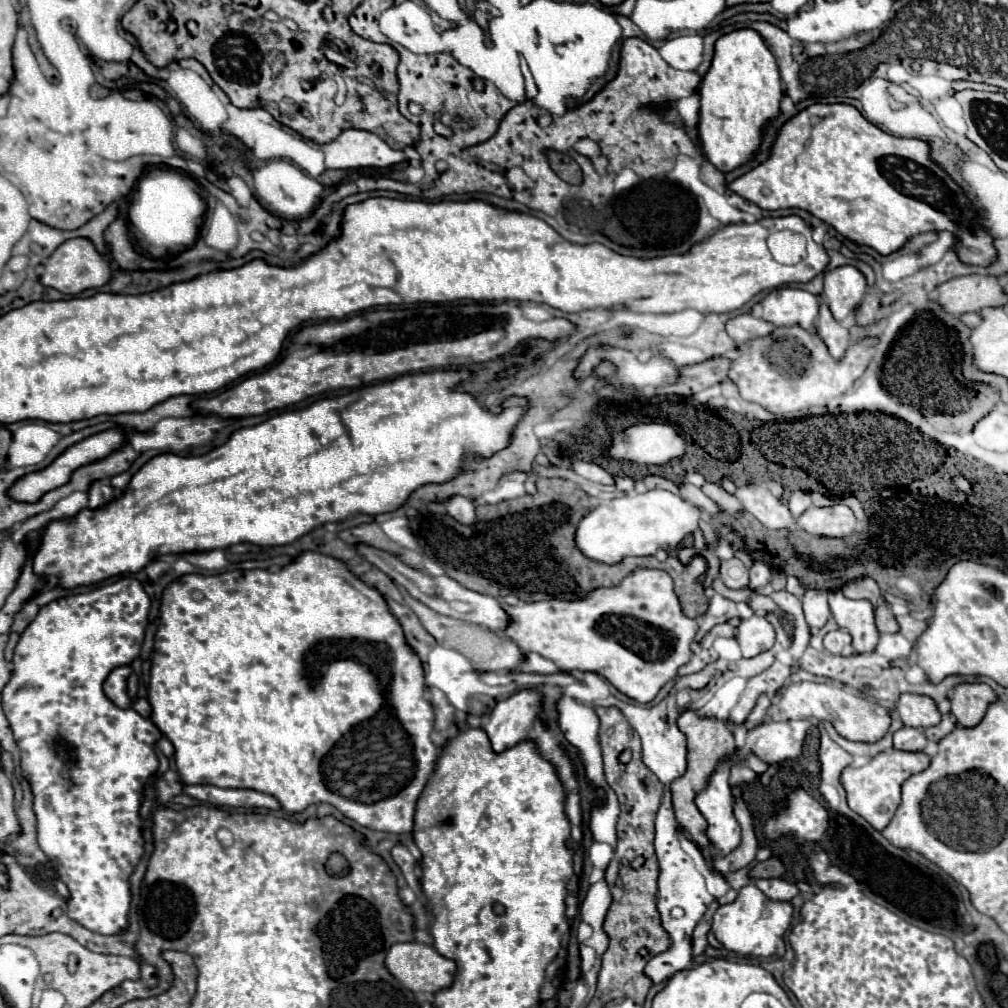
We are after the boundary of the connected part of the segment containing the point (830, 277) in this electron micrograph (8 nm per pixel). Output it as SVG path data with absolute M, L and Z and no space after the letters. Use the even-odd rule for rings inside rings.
M839 266L825 274L823 296L827 296L829 308L839 322L845 320L859 306L865 290L867 280L855 266Z

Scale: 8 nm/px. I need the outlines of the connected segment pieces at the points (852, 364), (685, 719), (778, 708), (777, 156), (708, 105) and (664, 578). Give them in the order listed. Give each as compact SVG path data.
M797 324L795 326L777 326L771 334L745 342L739 358L735 358L731 364L729 378L737 384L739 394L745 400L757 402L775 414L791 414L791 412L797 412L797 410L803 410L809 406L825 406L829 400L845 394L855 384L855 380L867 370L869 362L873 360L873 356L877 352L877 344L879 344L879 338L865 336L861 342L849 344L845 356L841 360L835 360L829 354L825 342L821 340L821 336L817 332L809 332Z
M685 710L679 720L677 726L681 726L681 730L687 736L687 770L681 778L671 782L671 792L673 792L673 810L675 810L675 818L679 822L681 828L685 828L691 838L701 846L707 848L709 840L705 838L705 818L701 816L701 812L697 810L693 798L697 792L701 792L709 780L709 776L715 770L715 764L721 758L727 756L735 756L735 740L733 740L733 732L729 730L729 724L725 720L717 720L717 718L707 718L707 716L699 716L693 710Z
M799 682L785 688L783 694L779 694L779 702L773 704L769 710L769 720L799 720L813 716L817 720L829 720L839 724L839 734L847 740L859 740L859 742L877 742L885 736L891 718L889 714L877 714L867 696L851 694L849 690L837 686L837 684L821 684L821 682Z
M811 104L789 118L781 126L769 158L737 180L729 182L727 188L763 210L807 210L819 220L831 224L841 236L867 244L879 254L899 250L907 238L919 232L949 230L957 236L959 244L963 244L957 248L957 254L963 262L987 266L995 260L993 238L983 230L981 216L977 210L973 210L963 190L949 178L949 174L929 160L929 144L917 138L897 138L883 132L875 124L867 122L851 104Z
M739 28L715 42L709 72L701 84L699 136L705 156L723 172L745 164L761 144L761 128L779 114L781 76L771 50L753 28Z
M637 568L617 586L595 588L579 600L547 598L541 602L519 602L515 606L501 602L501 606L507 612L509 622L499 634L513 640L523 652L539 652L543 658L553 660L559 670L597 672L605 676L621 694L643 704L651 702L661 686L675 678L679 666L689 662L691 642L699 630L697 620L683 614L669 574L653 568Z

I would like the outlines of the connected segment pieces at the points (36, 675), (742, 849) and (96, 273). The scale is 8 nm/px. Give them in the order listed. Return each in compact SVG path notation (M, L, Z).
M123 576L115 582L103 584L99 588L89 590L89 592L83 592L83 594L71 594L71 596L59 598L59 600L53 600L51 604L47 604L39 610L35 620L21 634L21 638L17 642L17 648L15 648L15 654L13 654L13 676L11 676L9 684L3 688L3 712L5 712L5 716L7 716L7 720L13 728L17 746L21 750L23 774L31 782L31 788L33 788L33 794L35 794L33 810L37 814L37 840L39 840L39 846L51 858L51 862L57 868L59 878L69 888L69 894L71 894L69 900L67 900L69 918L73 918L81 926L85 926L93 932L99 932L99 934L119 934L121 930L127 928L127 912L129 912L129 902L131 902L129 876L131 876L133 868L137 866L137 862L143 854L143 838L141 838L141 824L143 822L141 822L141 816L139 816L141 790L143 790L145 784L153 784L153 778L155 778L155 772L157 772L157 766L159 766L153 746L161 738L159 728L149 718L139 716L133 708L129 708L129 710L117 708L103 694L101 686L103 686L107 674L113 668L131 664L139 656L143 636L145 636L149 606L151 606L151 600L149 600L147 592L143 590L141 582L137 578L131 578L131 576Z
M733 788L733 794L735 794L735 816L741 824L741 846L725 858L713 858L715 870L721 872L723 876L733 870L739 870L743 866L749 866L755 860L755 854L759 848L755 832L753 832L753 824L751 824L751 814L745 808L745 802L741 800L741 794L737 788Z
M71 238L63 242L47 260L41 274L41 284L51 286L63 294L79 294L87 288L101 288L111 280L111 262L107 262L89 238Z

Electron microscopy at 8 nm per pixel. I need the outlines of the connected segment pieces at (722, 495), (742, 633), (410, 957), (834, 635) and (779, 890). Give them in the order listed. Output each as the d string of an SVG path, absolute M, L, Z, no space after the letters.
M705 482L705 484L701 486L701 492L707 494L711 500L715 500L721 508L725 508L725 510L729 510L731 514L739 516L739 512L741 512L739 500L737 500L733 494L729 494L723 486L719 486L719 484L715 484L715 482Z
M753 614L751 618L739 622L735 630L735 638L739 640L743 656L749 658L749 656L757 656L763 650L769 650L775 644L775 630L767 620L767 616Z
M421 942L393 944L385 958L385 966L405 988L413 992L439 992L443 988L449 988L457 974L457 964L453 960L441 956L433 946Z
M837 628L837 630L831 630L831 632L825 634L823 644L825 644L825 648L827 648L829 652L833 652L833 654L841 654L843 648L851 644L851 638L849 638L849 632L847 632L847 630Z
M761 878L755 884L773 900L793 900L799 894L799 888L783 878Z

